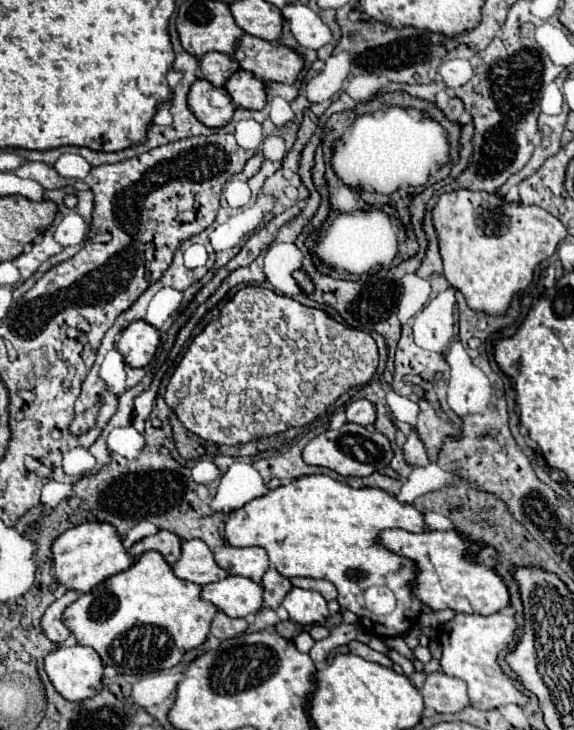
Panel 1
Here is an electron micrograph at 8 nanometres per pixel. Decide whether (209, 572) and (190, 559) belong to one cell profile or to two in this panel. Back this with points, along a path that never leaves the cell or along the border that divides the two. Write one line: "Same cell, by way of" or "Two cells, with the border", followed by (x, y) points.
Same cell, by way of (200, 565)

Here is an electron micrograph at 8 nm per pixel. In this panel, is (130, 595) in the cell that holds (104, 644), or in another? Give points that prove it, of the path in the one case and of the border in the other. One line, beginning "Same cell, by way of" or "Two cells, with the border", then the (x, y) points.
Same cell, by way of (118, 620)

